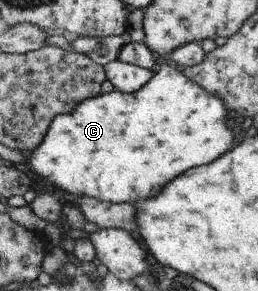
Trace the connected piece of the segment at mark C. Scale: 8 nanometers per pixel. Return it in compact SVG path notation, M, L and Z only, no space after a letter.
M162 64L159 72L144 86L133 93L123 93L119 90L114 90L109 93L100 93L98 96L91 99L83 100L74 111L64 113L63 115L56 116L54 122L51 123L49 130L42 143L39 144L35 150L27 150L22 152L26 160L22 165L26 167L28 172L33 176L36 181L44 182L52 188L61 188L68 194L73 194L80 199L88 197L89 199L96 199L102 202L109 203L128 203L142 202L146 198L152 198L160 192L160 188L164 188L168 182L176 180L180 174L184 174L188 168L194 166L202 166L202 164L210 164L214 162L218 156L222 156L224 152L230 150L232 146L234 134L226 123L226 102L220 96L206 92L200 85L190 80L184 72L171 68L168 64Z

